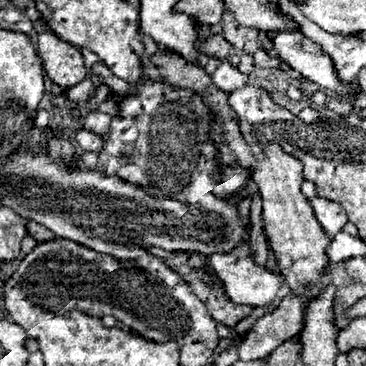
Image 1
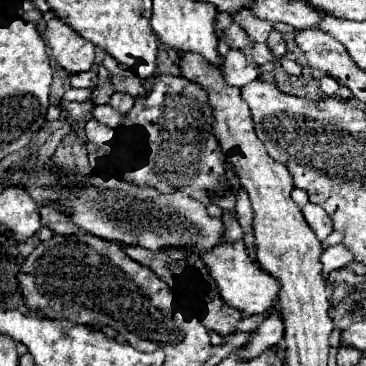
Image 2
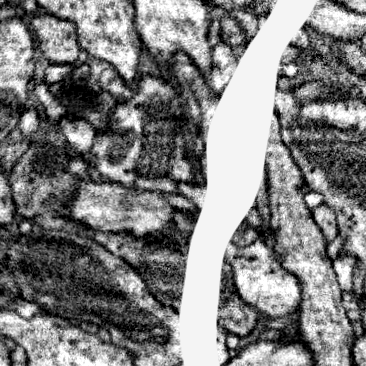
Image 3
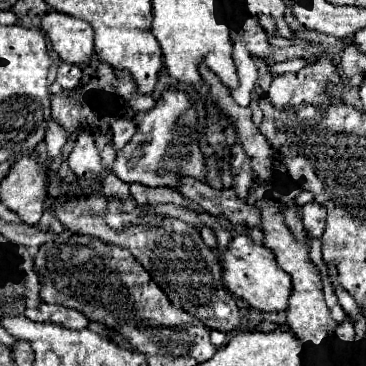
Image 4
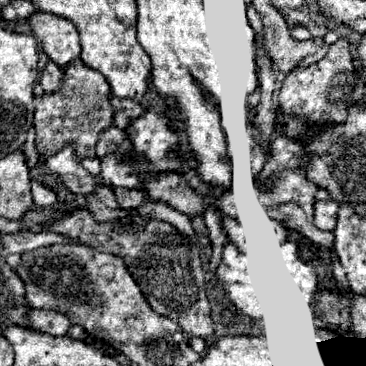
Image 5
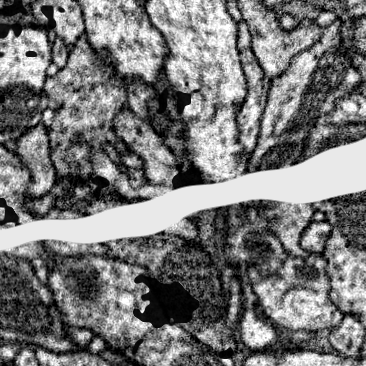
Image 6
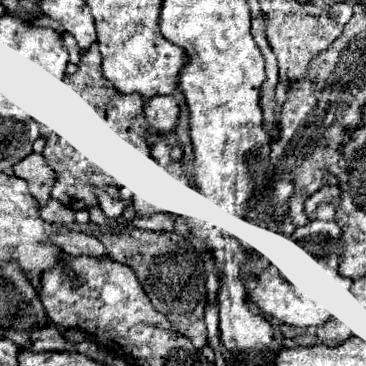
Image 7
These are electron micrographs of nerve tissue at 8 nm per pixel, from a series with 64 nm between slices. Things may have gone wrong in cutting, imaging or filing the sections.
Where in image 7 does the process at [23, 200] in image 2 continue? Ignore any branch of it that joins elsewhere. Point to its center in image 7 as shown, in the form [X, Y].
[35, 170]

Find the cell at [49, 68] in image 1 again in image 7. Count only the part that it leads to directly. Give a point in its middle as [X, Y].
[74, 15]

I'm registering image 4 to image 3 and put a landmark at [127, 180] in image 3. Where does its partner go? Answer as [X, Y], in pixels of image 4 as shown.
[143, 183]

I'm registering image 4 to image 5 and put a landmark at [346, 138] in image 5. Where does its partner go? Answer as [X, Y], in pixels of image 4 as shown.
[335, 141]

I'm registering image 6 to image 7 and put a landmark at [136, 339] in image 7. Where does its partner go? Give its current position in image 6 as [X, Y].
[150, 347]

